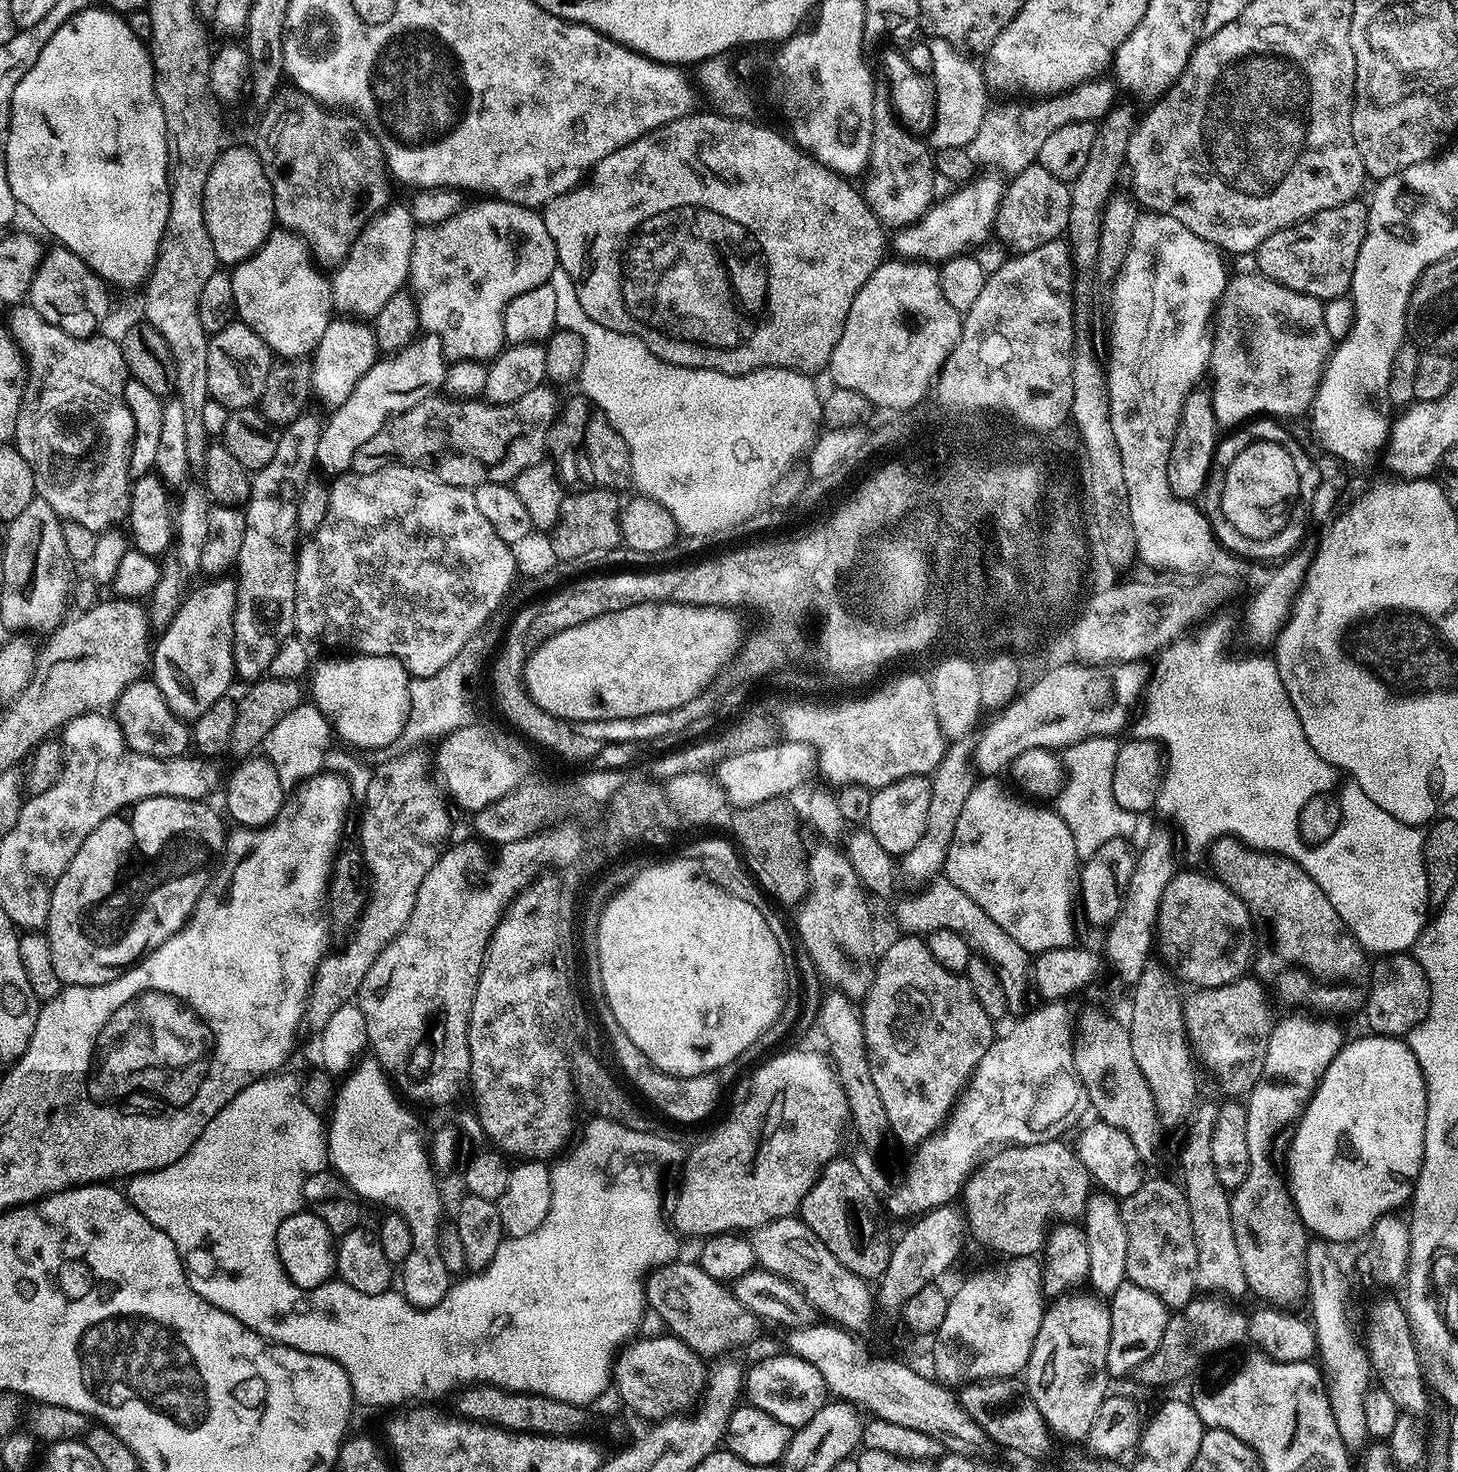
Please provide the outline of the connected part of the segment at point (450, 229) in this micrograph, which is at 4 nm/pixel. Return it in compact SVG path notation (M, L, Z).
M484 198L481 200L484 200L481 202L481 204L476 205L474 208L472 208L472 206L466 206L463 211L458 213L454 218L450 218L446 222L435 224L434 226L430 226L429 228L420 228L419 231L417 231L416 233L416 237L414 238L414 250L410 254L410 270L408 271L408 279L410 281L410 290L416 298L416 308L420 311L421 329L423 329L425 333L436 336L442 342L445 357L447 357L449 361L479 360L481 362L488 362L491 361L493 358L499 356L506 344L504 331L502 330L502 318L504 317L506 306L514 298L518 298L518 294L526 294L526 290L534 290L534 286L542 286L543 284L549 283L549 281L551 281L552 275L554 274L554 270L556 269L556 267L558 267L558 261L556 258L556 247L554 246L554 238L550 238L550 230L546 230L546 222L544 221L543 215L541 215L541 213L537 211L537 209L518 206L517 204L508 204L504 200L497 200L495 198Z

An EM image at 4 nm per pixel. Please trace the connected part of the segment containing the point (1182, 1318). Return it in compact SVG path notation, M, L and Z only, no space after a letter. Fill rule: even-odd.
M1208 1294L1201 1298L1193 1298L1183 1310L1176 1310L1169 1315L1168 1325L1166 1326L1166 1334L1162 1334L1162 1342L1158 1346L1158 1350L1154 1350L1154 1362L1152 1366L1158 1368L1156 1372L1156 1390L1163 1389L1167 1384L1176 1384L1179 1380L1184 1380L1211 1352L1224 1352L1227 1348L1232 1348L1235 1344L1240 1344L1246 1340L1248 1336L1249 1317L1244 1316L1244 1312L1240 1308L1235 1308L1227 1299L1221 1298L1216 1294Z

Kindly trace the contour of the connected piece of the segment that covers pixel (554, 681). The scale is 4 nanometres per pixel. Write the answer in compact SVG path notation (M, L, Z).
M661 602L634 604L628 609L617 612L602 614L600 617L591 617L582 621L570 629L554 633L548 640L533 647L528 653L528 661L524 664L524 674L522 670L522 688L527 699L532 700L540 710L553 717L557 721L573 722L580 720L612 720L612 719L636 719L642 715L658 714L659 712L672 711L690 702L714 680L725 660L733 655L738 648L736 642L736 624L731 620L731 615L726 614L721 607L696 607L679 602Z

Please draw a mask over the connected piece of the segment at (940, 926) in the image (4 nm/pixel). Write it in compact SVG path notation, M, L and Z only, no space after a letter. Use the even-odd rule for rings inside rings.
M936 878L931 882L925 883L921 892L916 892L913 896L904 896L896 904L896 924L904 934L927 934L934 930L954 930L971 946L973 953L979 954L985 958L991 957L991 952L1013 952L1014 954L1021 951L1018 942L970 898L970 894L962 894L954 882L947 878Z

